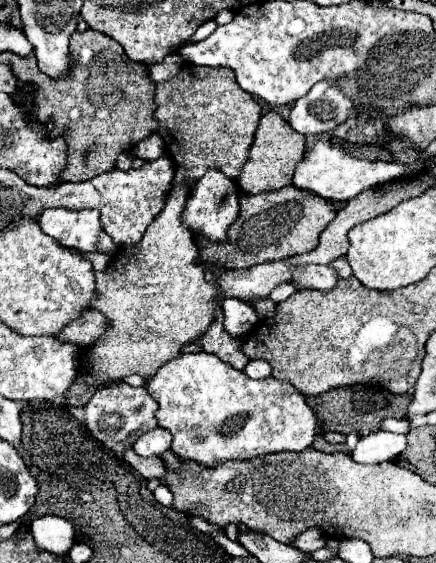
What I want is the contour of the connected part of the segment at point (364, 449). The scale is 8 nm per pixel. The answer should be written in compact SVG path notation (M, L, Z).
M370 432L362 436L352 450L352 458L360 464L374 464L374 462L388 462L394 460L402 452L404 434L392 432Z

